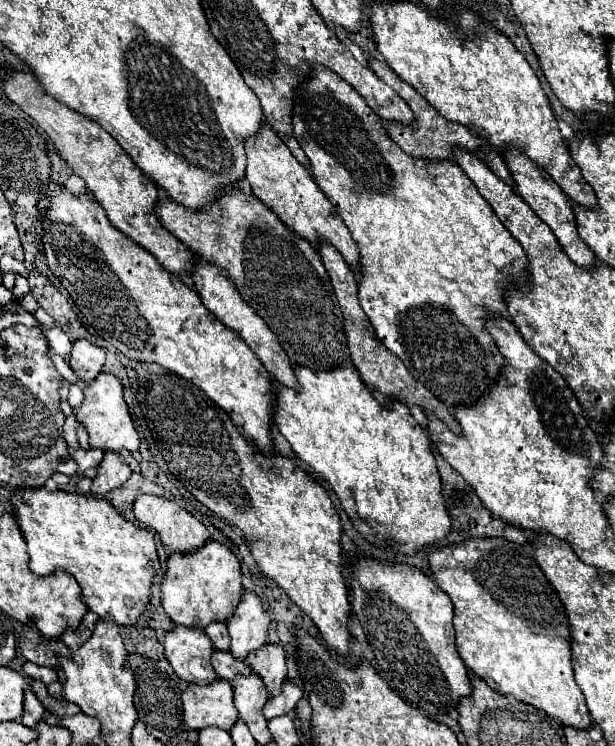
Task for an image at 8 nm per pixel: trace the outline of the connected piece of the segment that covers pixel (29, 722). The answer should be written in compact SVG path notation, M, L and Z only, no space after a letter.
M25 689L25 701L23 701L23 717L21 717L21 723L25 727L35 727L41 717L43 717L45 709L43 705L39 703L39 699L35 697L35 693L31 689Z

